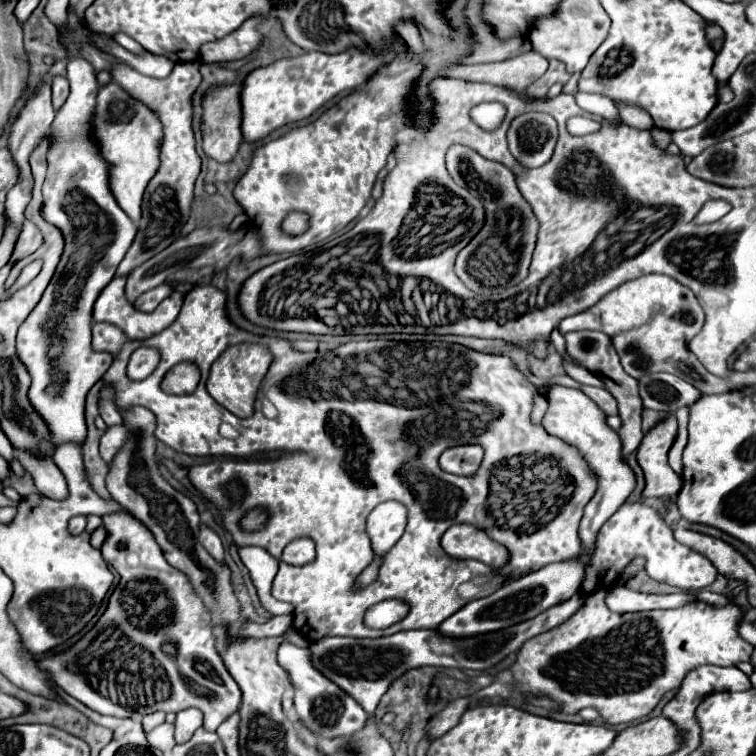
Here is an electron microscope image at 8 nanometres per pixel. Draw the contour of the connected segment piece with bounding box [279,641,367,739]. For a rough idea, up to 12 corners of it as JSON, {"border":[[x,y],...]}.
{"border":[[279,645],[299,721],[329,739],[353,735],[367,713],[313,669],[309,649]]}

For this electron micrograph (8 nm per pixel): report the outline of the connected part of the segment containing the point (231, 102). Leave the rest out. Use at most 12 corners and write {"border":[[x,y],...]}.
{"border":[[239,83],[203,99],[203,151],[221,163],[241,137]]}

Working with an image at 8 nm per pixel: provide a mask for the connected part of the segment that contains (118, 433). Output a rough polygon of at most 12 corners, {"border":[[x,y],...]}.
{"border":[[109,427],[101,437],[101,457],[111,463],[111,457],[123,447],[125,431]]}

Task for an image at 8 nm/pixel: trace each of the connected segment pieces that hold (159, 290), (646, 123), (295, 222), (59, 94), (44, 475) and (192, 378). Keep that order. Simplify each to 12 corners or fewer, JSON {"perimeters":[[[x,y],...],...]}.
{"perimeters":[[[163,283],[143,293],[133,307],[151,313],[174,288]],[[617,105],[623,121],[631,127],[648,130],[654,126],[642,108]],[[295,211],[283,219],[283,233],[295,237],[309,225],[307,213]],[[63,75],[51,79],[53,107],[59,109],[69,95],[69,83]],[[19,451],[37,489],[51,499],[69,495],[67,481],[49,459]],[[189,361],[167,371],[161,389],[171,395],[193,393],[201,375]]]}

